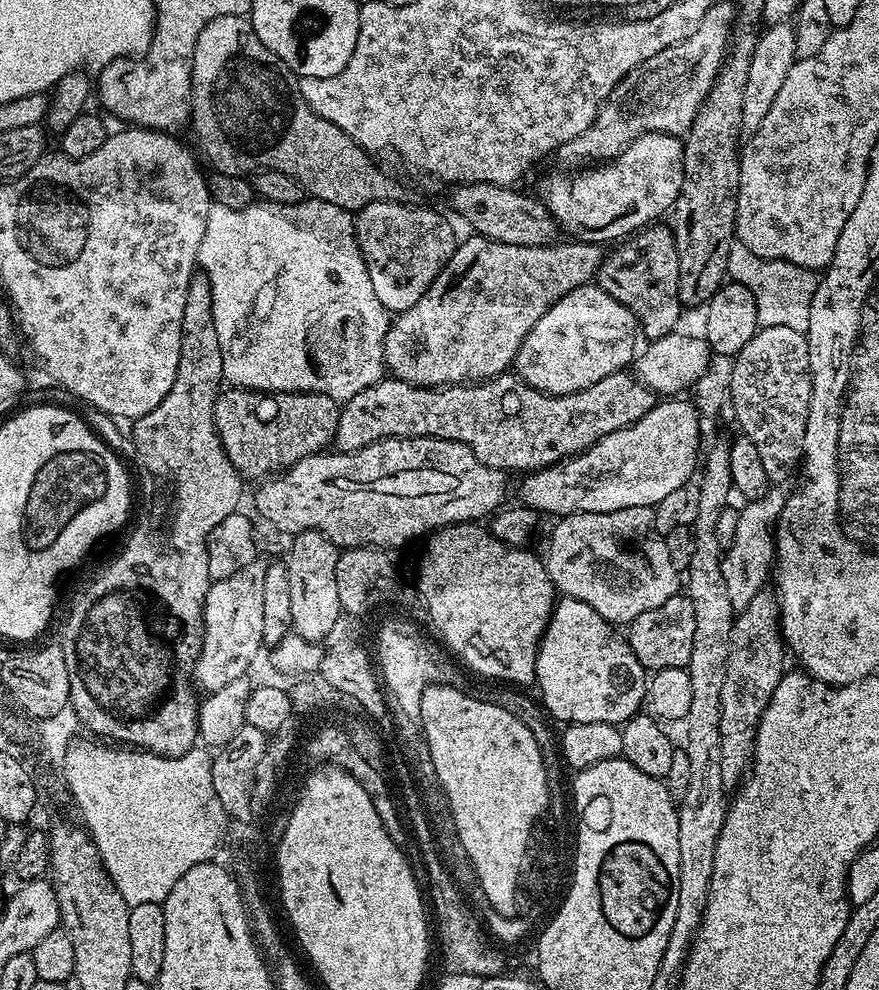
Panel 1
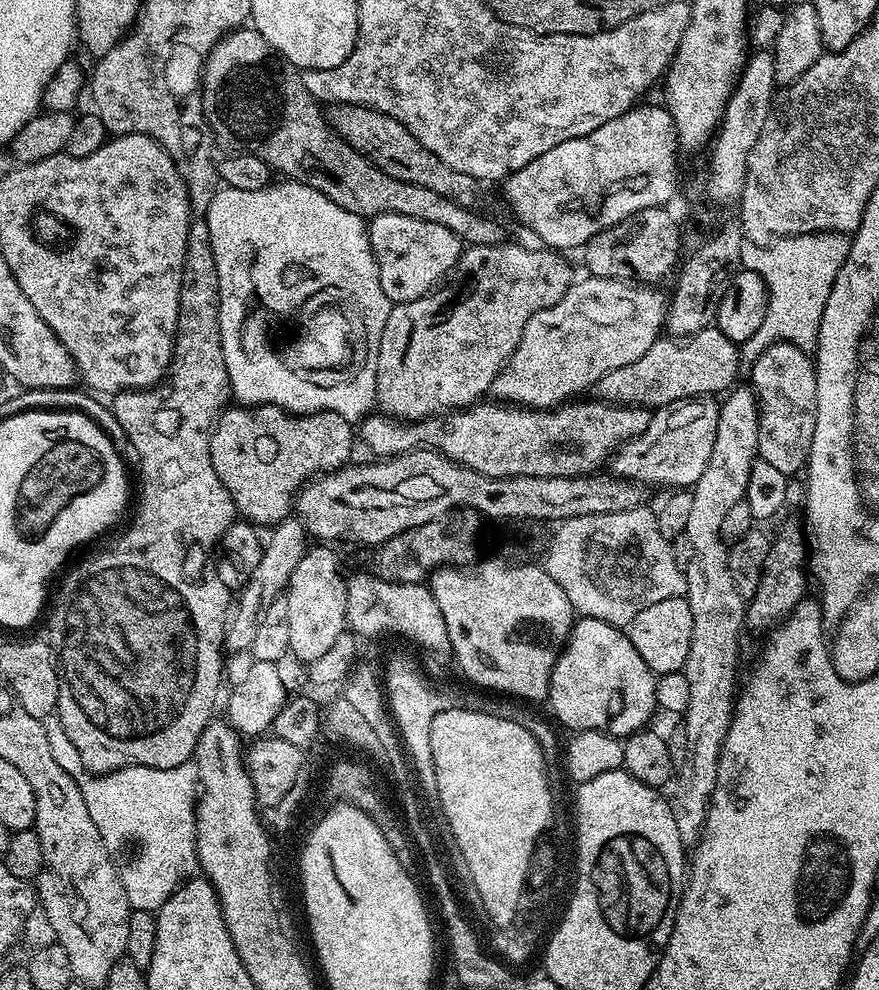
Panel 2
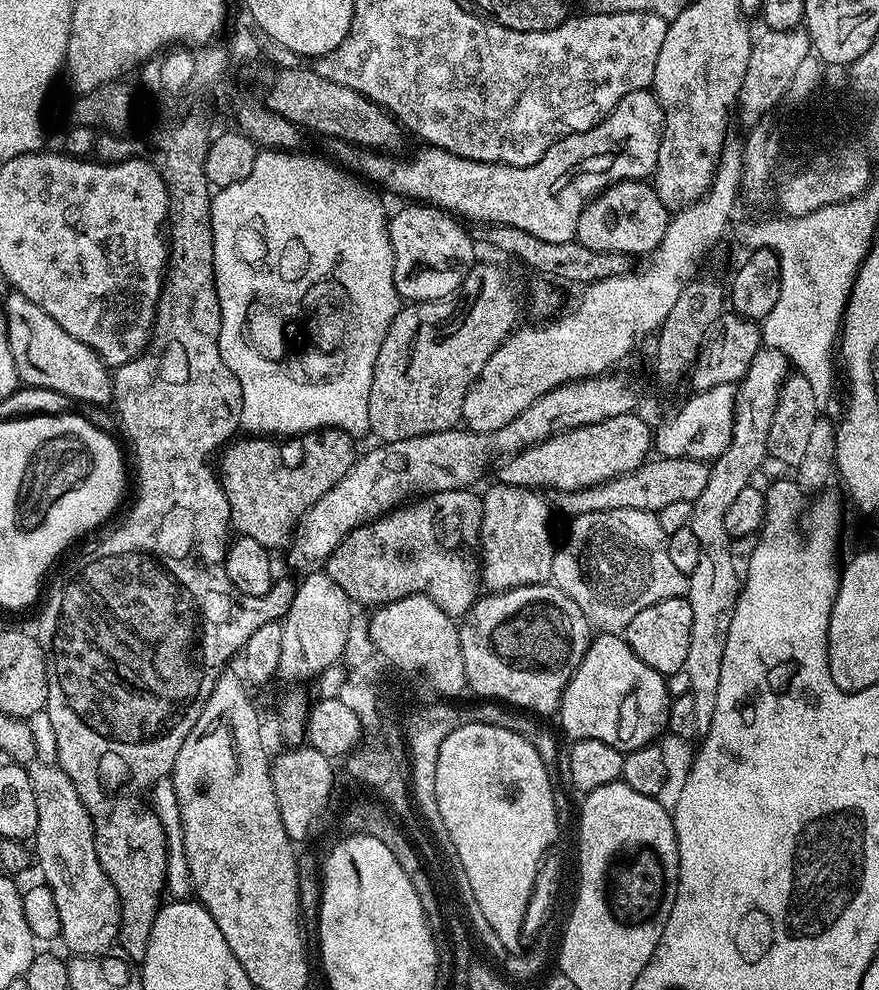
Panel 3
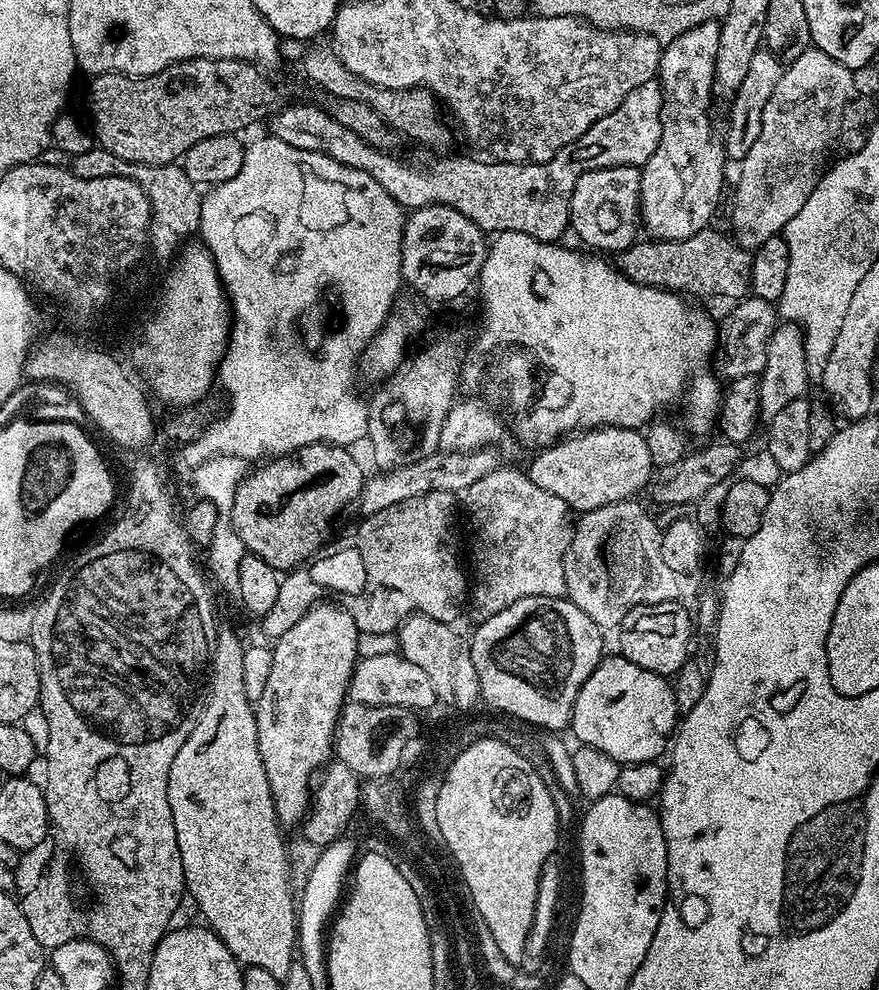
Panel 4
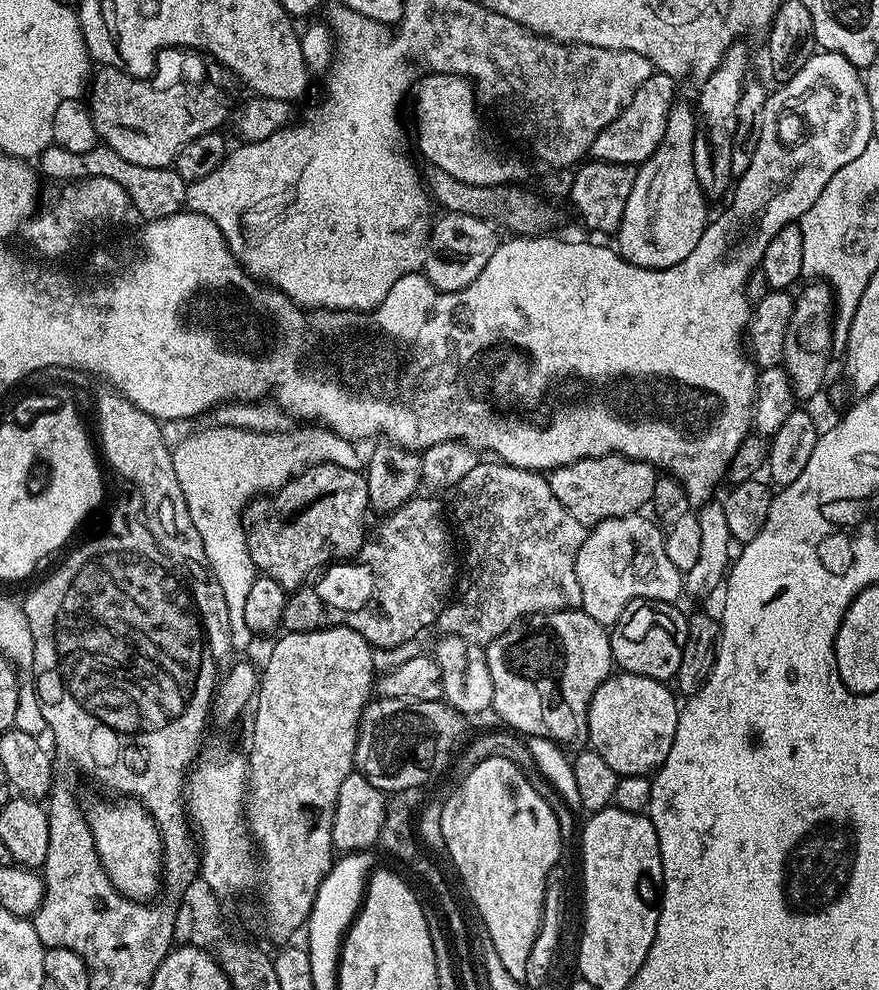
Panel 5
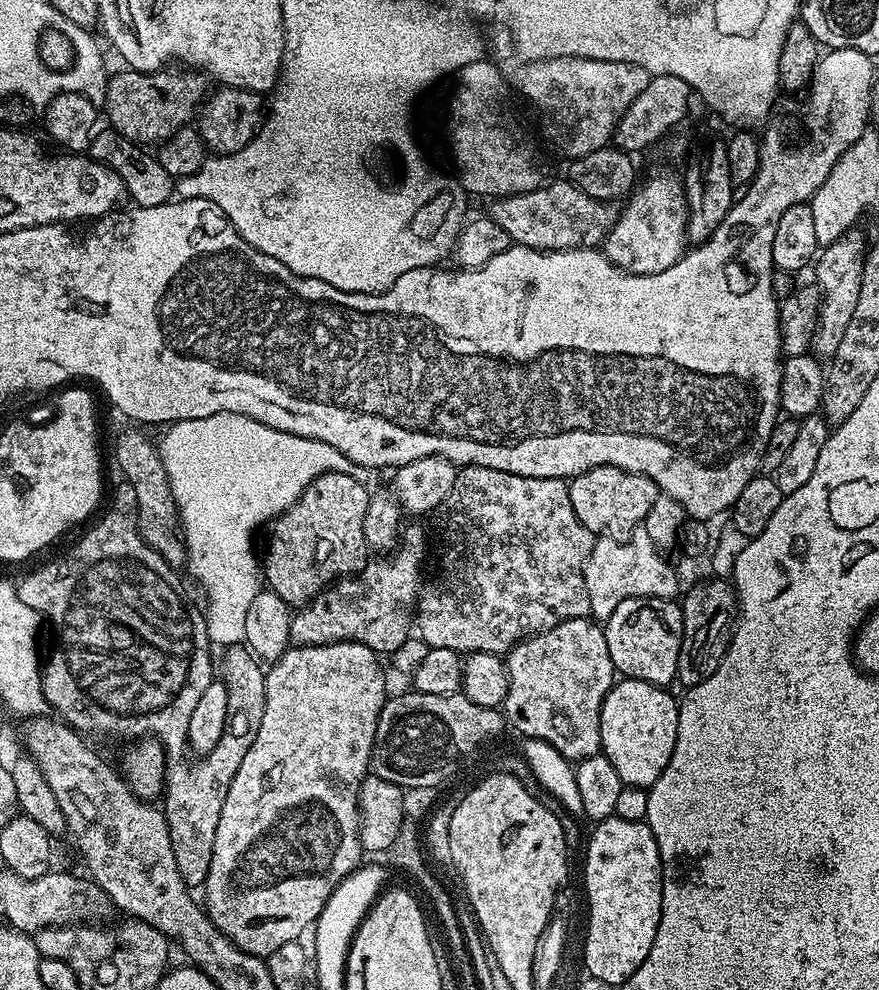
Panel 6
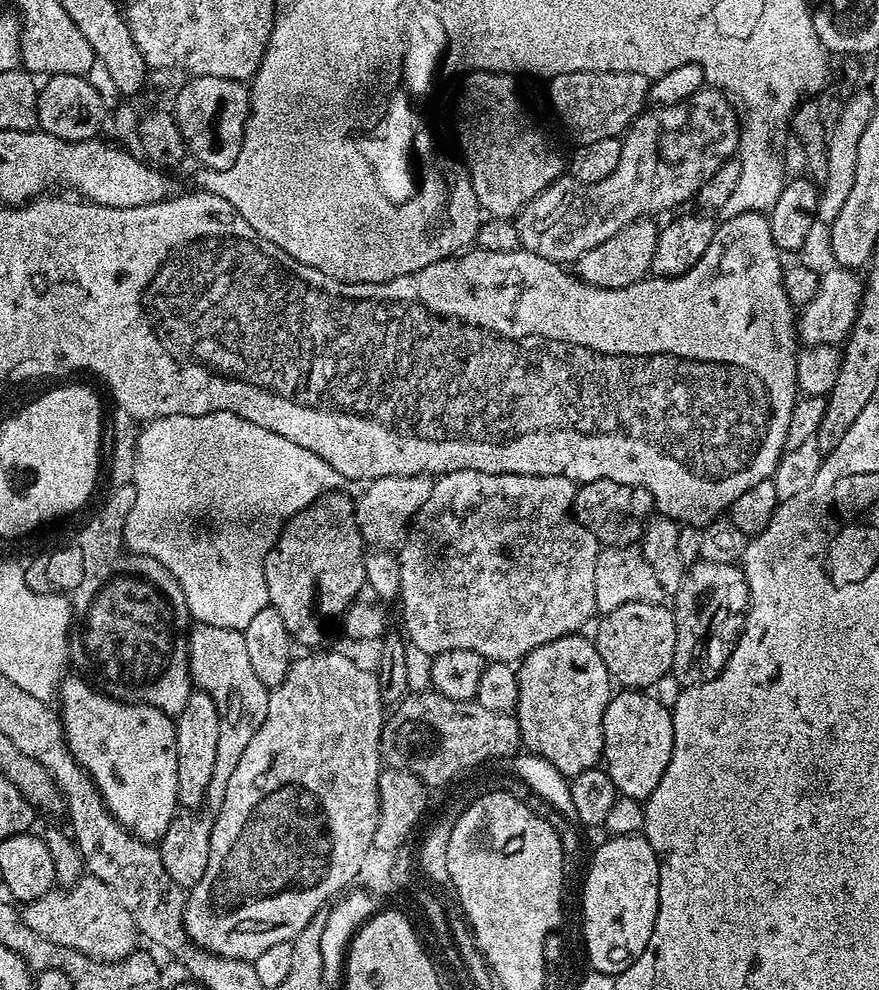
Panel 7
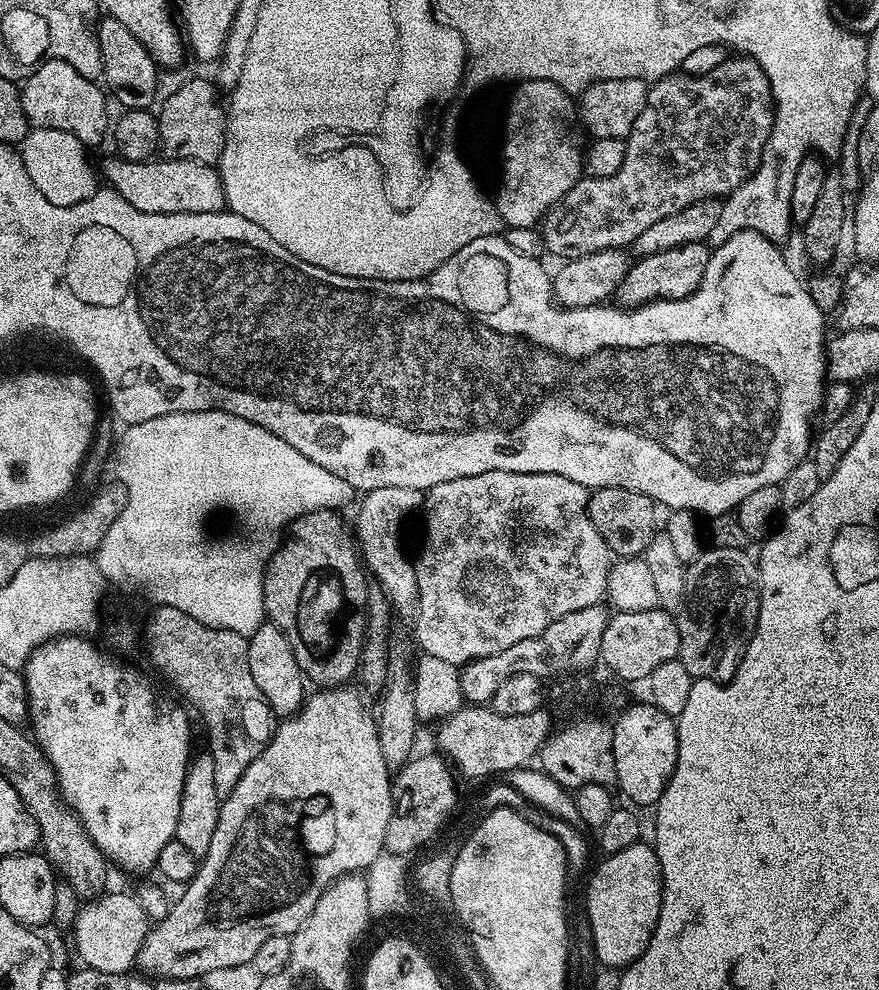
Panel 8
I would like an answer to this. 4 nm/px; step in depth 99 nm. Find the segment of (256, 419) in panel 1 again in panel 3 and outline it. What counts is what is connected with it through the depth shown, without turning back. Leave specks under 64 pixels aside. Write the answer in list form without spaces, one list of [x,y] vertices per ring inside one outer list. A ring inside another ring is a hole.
[[[320,428],[316,432],[305,432],[303,436],[287,438],[269,438],[266,436],[249,435],[248,440],[236,438],[223,449],[224,457],[218,464],[218,479],[226,494],[226,502],[230,506],[230,524],[235,531],[246,538],[254,538],[254,542],[262,542],[269,550],[283,549],[292,539],[297,522],[302,514],[326,490],[330,490],[352,468],[356,461],[357,441],[348,432],[337,428]]]

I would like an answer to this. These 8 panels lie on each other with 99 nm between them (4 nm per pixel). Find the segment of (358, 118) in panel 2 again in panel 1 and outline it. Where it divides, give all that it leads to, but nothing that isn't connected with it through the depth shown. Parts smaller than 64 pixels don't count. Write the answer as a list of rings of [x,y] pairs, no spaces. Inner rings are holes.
[[[457,184],[451,189],[452,208],[477,236],[485,236],[494,242],[506,242],[510,246],[552,244],[558,233],[556,219],[537,197],[535,200],[516,190],[503,184]]]

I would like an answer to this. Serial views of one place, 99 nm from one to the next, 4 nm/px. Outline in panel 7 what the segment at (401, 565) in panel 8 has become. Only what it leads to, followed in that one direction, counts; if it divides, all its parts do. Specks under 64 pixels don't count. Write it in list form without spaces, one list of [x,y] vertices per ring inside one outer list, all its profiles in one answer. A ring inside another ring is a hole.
[[[387,476],[367,481],[364,493],[355,497],[358,530],[364,535],[365,545],[380,550],[392,550],[407,536],[418,510],[426,498],[430,498],[433,481],[423,476]]]

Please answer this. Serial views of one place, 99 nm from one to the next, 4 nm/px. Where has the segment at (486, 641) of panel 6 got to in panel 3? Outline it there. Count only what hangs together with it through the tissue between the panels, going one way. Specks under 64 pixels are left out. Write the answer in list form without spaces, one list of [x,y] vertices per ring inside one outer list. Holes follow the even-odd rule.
[[[499,482],[493,483],[494,486],[488,493],[483,493],[480,509],[482,516],[480,518],[480,534],[478,537],[478,551],[480,554],[480,570],[482,573],[482,584],[489,593],[505,592],[511,588],[518,586],[530,586],[531,584],[546,584],[552,579],[552,558],[554,555],[554,543],[552,544],[552,532],[548,529],[548,508],[550,512],[550,504],[543,500],[539,491],[530,488],[515,488],[509,484],[502,484]]]

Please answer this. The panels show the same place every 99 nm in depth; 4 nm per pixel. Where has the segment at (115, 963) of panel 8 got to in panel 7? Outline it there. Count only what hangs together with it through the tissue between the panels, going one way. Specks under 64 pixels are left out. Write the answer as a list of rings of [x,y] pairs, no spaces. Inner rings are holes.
[[[87,874],[73,888],[47,892],[42,898],[23,905],[22,915],[26,926],[46,938],[46,942],[58,942],[58,946],[86,954],[92,960],[124,960],[137,947],[138,933],[130,914],[114,898],[110,886]]]

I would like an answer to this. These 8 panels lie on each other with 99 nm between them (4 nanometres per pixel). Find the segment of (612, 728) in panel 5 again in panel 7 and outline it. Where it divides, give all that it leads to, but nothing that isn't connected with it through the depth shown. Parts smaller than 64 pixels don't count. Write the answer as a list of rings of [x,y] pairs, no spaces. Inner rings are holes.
[[[620,690],[606,706],[604,715],[604,759],[603,767],[610,774],[617,793],[626,798],[646,801],[654,790],[658,790],[658,782],[662,782],[662,774],[666,774],[666,766],[670,766],[670,758],[674,750],[674,726],[669,705],[648,696],[644,690]]]

